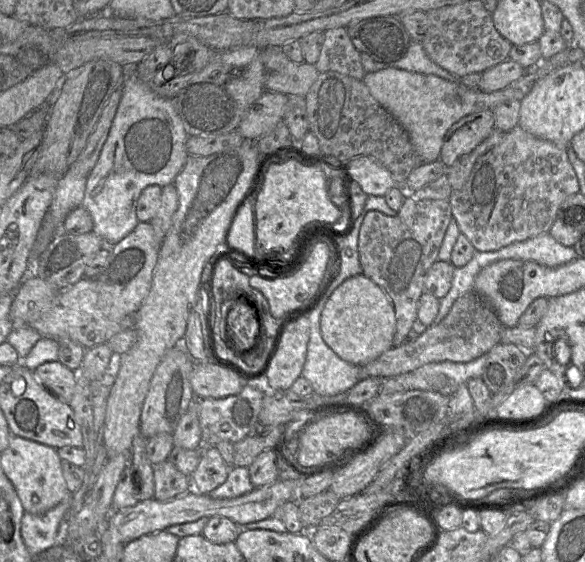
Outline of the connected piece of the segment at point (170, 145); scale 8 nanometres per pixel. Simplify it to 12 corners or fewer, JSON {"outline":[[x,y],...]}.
{"outline":[[125,70],[81,204],[109,247],[189,157],[174,101]]}

